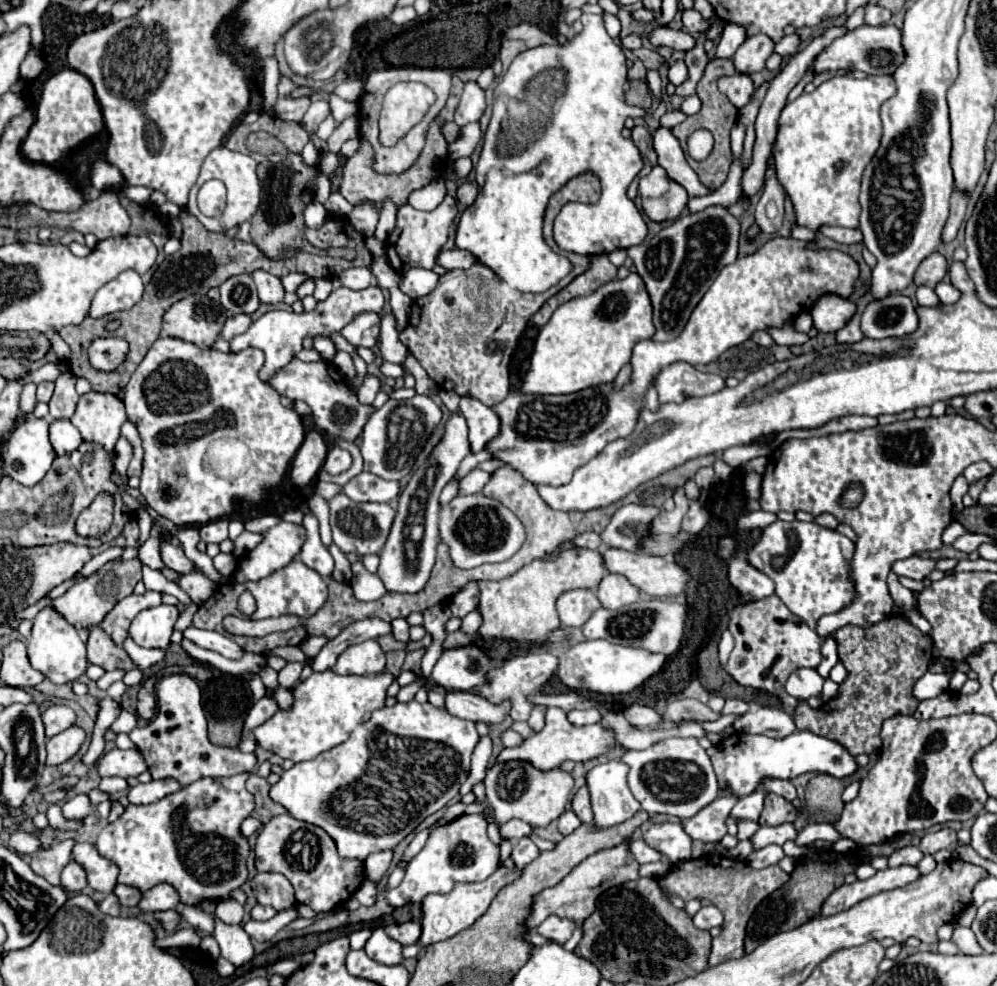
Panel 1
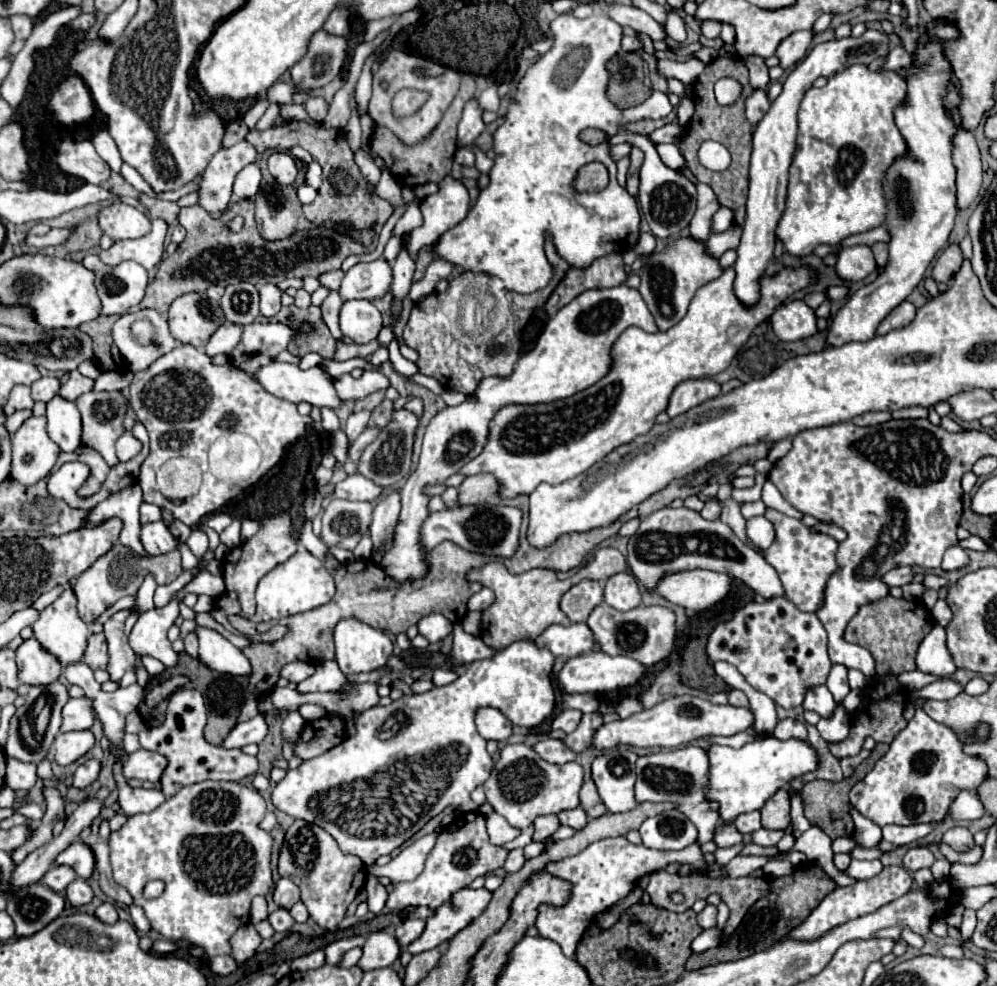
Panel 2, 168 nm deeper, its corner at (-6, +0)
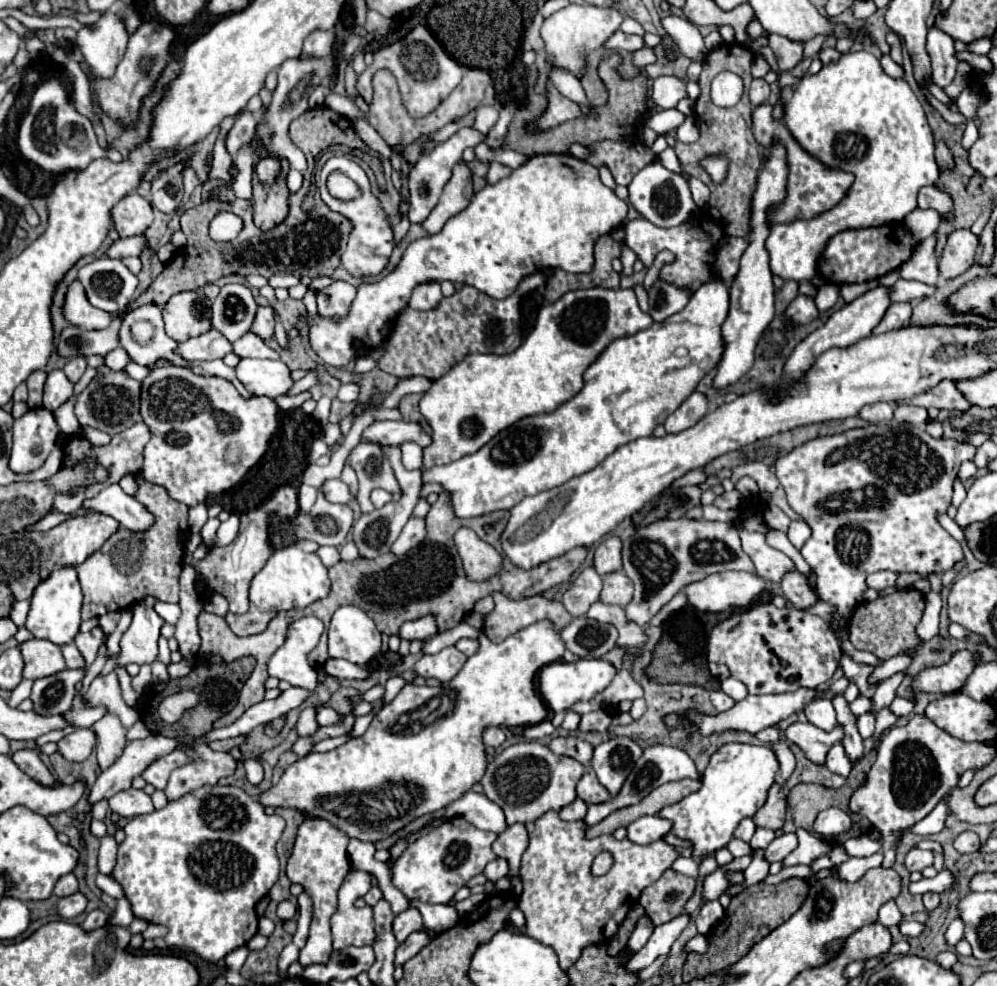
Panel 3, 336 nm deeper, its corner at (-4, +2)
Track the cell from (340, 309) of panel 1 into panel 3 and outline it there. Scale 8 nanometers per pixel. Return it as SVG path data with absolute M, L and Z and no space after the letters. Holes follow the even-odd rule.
M331 158L331 160L327 160L327 164L325 164L323 170L321 170L321 176L319 176L319 192L321 192L323 202L325 202L331 210L347 216L347 218L353 222L353 230L351 230L351 236L349 236L347 250L345 250L345 254L341 256L341 268L345 268L345 270L347 270L351 276L355 276L355 278L379 276L379 274L385 270L387 262L389 262L389 256L391 256L391 252L393 252L393 248L395 248L395 242L393 242L393 230L391 230L391 226L389 226L389 220L387 220L385 214L379 210L379 204L377 204L377 200L373 198L373 194L371 194L371 190L369 190L369 180L367 180L365 172L363 172L355 162L351 162L351 160L347 160L347 158ZM333 172L343 172L345 176L349 176L349 178L357 184L359 196L357 196L355 200L339 200L339 198L335 198L335 196L329 194L327 178L329 178Z

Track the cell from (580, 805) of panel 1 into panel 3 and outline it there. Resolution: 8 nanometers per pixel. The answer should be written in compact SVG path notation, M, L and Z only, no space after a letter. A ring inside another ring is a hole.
M587 766L583 778L579 780L577 784L577 796L585 802L585 804L603 804L603 802L609 802L609 792L597 782L597 776L595 772Z

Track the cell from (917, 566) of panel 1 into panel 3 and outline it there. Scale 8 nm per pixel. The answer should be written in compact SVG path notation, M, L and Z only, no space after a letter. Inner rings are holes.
M881 570L881 572L873 572L871 576L867 576L867 586L875 588L875 590L885 590L885 588L893 586L895 580L897 580L897 572Z

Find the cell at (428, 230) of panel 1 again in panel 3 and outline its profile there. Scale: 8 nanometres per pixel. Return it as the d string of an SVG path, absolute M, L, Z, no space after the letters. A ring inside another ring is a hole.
M461 162L453 168L453 176L445 184L437 206L431 210L431 214L425 218L425 222L421 226L427 230L427 234L437 234L449 218L457 216L461 210L465 210L469 206L471 198L473 198L471 172L469 172L467 164Z

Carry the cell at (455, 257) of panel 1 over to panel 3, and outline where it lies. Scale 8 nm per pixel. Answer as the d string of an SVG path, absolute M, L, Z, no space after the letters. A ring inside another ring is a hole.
M431 280L431 282L423 282L423 284L415 286L409 306L415 310L431 310L431 308L435 308L435 304L439 304L441 298L443 298L443 294L441 294L439 284L435 280Z

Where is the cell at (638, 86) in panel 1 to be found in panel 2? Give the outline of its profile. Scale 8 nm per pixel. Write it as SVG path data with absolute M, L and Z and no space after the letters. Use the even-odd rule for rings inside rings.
M619 54L619 60L625 60L633 66L633 78L625 80L621 74L613 72L607 86L607 98L621 110L633 108L649 98L651 88L643 84L643 60L639 54Z

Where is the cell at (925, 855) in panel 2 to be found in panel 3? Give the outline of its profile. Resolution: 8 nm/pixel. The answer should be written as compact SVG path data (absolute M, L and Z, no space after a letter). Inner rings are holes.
M911 848L907 858L905 858L905 866L909 872L915 870L923 870L927 866L933 864L933 852L931 850L921 850L921 848Z

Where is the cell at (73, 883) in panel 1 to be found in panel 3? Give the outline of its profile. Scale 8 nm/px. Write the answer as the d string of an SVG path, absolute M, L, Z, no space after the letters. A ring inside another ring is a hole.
M77 890L75 894L65 896L65 898L59 900L59 914L61 914L63 918L75 918L75 916L79 916L85 908L87 908L87 898L85 898L85 894L79 892L79 890Z

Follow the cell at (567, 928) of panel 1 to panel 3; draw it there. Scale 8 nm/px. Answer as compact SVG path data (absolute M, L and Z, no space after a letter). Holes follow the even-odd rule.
M547 812L535 822L525 824L529 832L529 846L523 854L521 860L521 880L523 880L523 894L519 896L519 908L523 910L527 918L527 930L525 934L551 946L555 954L559 956L559 964L563 970L567 970L575 960L579 958L581 950L587 944L607 944L623 918L627 916L629 908L633 906L635 898L639 898L641 890L649 884L653 884L671 864L681 856L675 846L667 844L665 840L659 840L649 846L639 846L631 842L629 838L625 840L615 840L609 834L603 834L593 840L585 840L585 828L583 822L565 822L559 818L557 812ZM609 852L613 854L613 866L605 876L595 876L591 872L591 864L597 854Z

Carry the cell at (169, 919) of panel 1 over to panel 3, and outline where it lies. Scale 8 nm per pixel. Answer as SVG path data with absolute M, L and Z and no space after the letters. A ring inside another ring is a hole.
M207 784L207 786L201 786L197 790L191 790L189 794L181 796L179 800L171 800L161 810L131 818L123 828L125 830L125 840L119 844L117 864L115 864L113 872L111 872L111 876L123 886L125 896L131 902L133 912L135 912L137 918L143 918L143 920L147 920L151 924L167 926L169 934L165 936L165 942L167 942L169 948L185 948L185 950L195 952L197 956L201 956L207 962L219 962L231 950L239 948L239 946L245 946L257 934L257 910L255 908L257 908L257 902L261 902L267 896L267 892L271 890L271 886L277 882L279 860L277 860L277 854L275 854L275 844L281 838L283 828L285 828L285 820L279 818L279 816L267 816L263 812L263 806L253 796L249 796L245 790L235 788L235 786L219 786L219 784L209 786Z

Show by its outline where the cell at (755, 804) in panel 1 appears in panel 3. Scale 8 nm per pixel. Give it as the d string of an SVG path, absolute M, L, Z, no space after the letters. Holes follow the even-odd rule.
M743 818L741 822L739 822L739 826L737 826L737 830L735 830L735 838L741 838L741 840L745 840L745 842L749 842L751 840L751 836L753 836L753 832L755 832L755 822L751 820L751 818Z

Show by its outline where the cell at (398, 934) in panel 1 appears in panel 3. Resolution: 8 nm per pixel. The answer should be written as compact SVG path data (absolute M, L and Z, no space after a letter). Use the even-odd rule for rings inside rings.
M409 908L405 912L401 912L399 916L395 916L393 920L393 934L397 938L397 942L405 942L405 938L415 932L415 930L421 930L423 928L423 920L421 920L421 914L419 910L415 908Z

